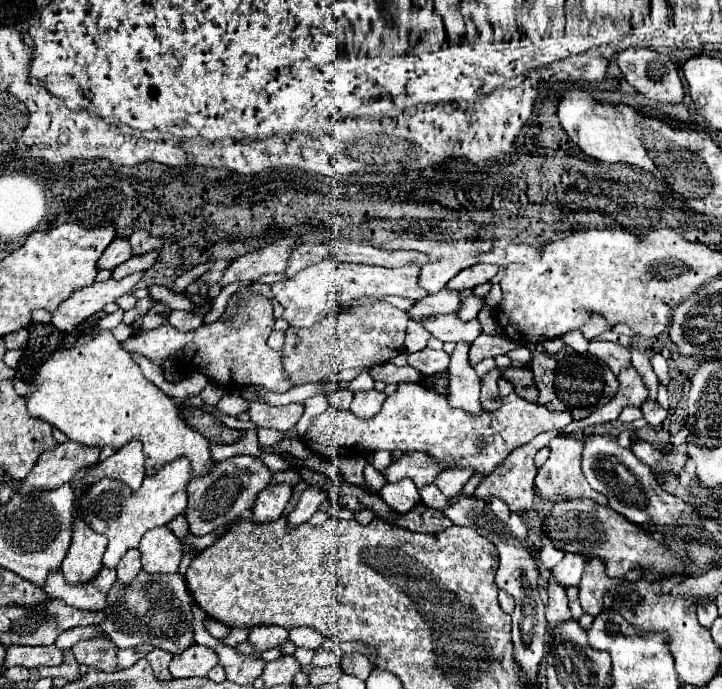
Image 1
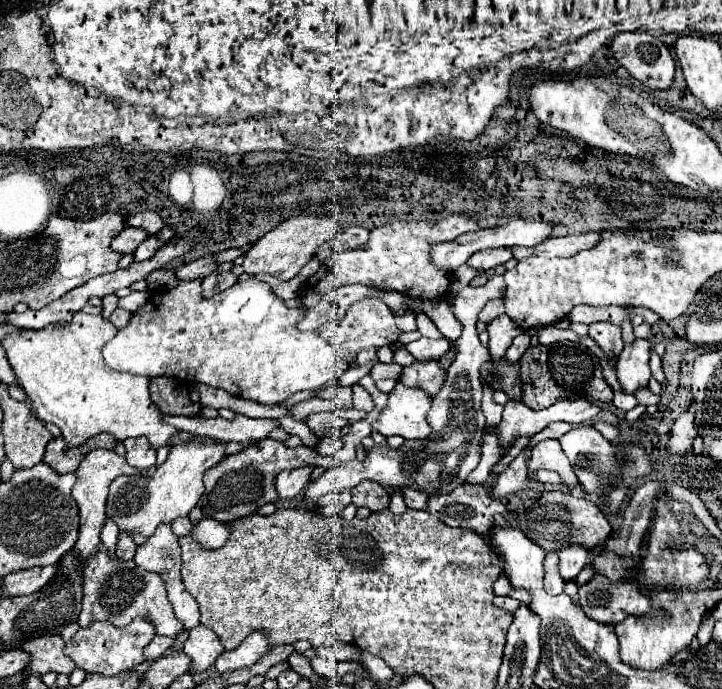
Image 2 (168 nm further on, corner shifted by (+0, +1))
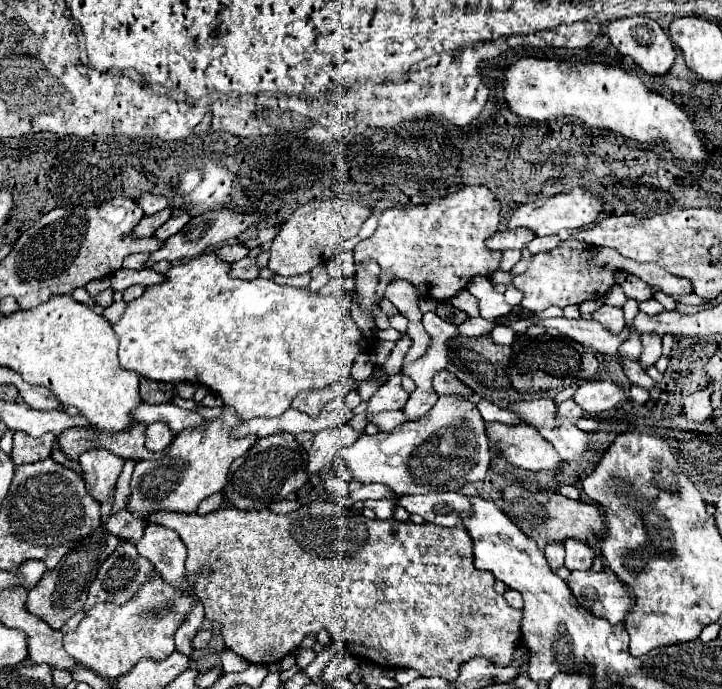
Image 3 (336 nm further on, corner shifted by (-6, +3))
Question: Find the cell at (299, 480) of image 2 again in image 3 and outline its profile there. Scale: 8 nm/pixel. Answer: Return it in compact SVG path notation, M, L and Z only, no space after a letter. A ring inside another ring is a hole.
M340 425L338 429L324 429L314 435L314 445L308 451L308 477L316 475L322 467L330 465L342 447L352 445L358 439L358 433L350 425Z

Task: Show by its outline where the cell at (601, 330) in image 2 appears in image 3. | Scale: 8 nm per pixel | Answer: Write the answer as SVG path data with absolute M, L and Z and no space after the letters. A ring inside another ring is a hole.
M602 305L598 311L592 313L592 319L604 325L604 329L608 329L610 333L622 333L624 329L624 313L618 307Z

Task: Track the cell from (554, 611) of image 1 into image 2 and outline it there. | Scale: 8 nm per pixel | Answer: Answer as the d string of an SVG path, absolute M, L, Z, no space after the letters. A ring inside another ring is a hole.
M546 553L546 559L544 559L544 587L552 595L560 595L564 591L564 579L558 573L558 553Z

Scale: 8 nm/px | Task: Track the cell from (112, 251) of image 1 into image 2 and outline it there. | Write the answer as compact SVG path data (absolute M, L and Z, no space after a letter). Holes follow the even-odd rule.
M126 227L114 241L112 241L112 249L118 253L134 253L136 247L148 237L148 233L140 227Z

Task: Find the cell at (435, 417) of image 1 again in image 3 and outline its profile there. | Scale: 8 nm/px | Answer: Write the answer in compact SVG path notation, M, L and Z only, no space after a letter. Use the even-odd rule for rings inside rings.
M610 379L606 381L588 381L578 387L574 401L586 415L598 415L616 407L624 399L624 391Z

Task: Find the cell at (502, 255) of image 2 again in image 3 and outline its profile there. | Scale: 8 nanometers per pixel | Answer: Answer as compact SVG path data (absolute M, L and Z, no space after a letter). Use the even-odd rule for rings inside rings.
M500 229L492 237L486 239L488 249L506 251L506 249L524 249L534 239L530 229Z

